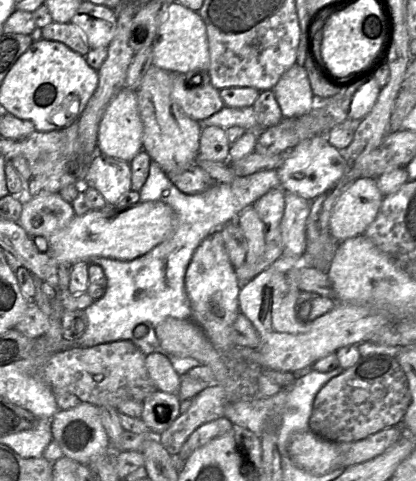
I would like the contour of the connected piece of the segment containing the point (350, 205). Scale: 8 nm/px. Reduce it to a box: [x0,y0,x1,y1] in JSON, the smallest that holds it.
[330,178,384,242]

